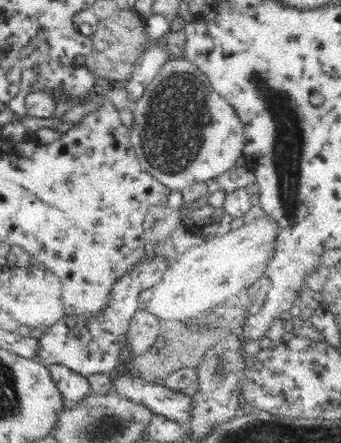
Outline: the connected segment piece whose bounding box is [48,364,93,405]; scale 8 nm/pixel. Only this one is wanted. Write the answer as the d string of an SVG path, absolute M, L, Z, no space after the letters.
M63 364L50 365L48 370L59 392L61 392L62 398L66 400L68 405L77 403L93 394L86 376L66 368Z

